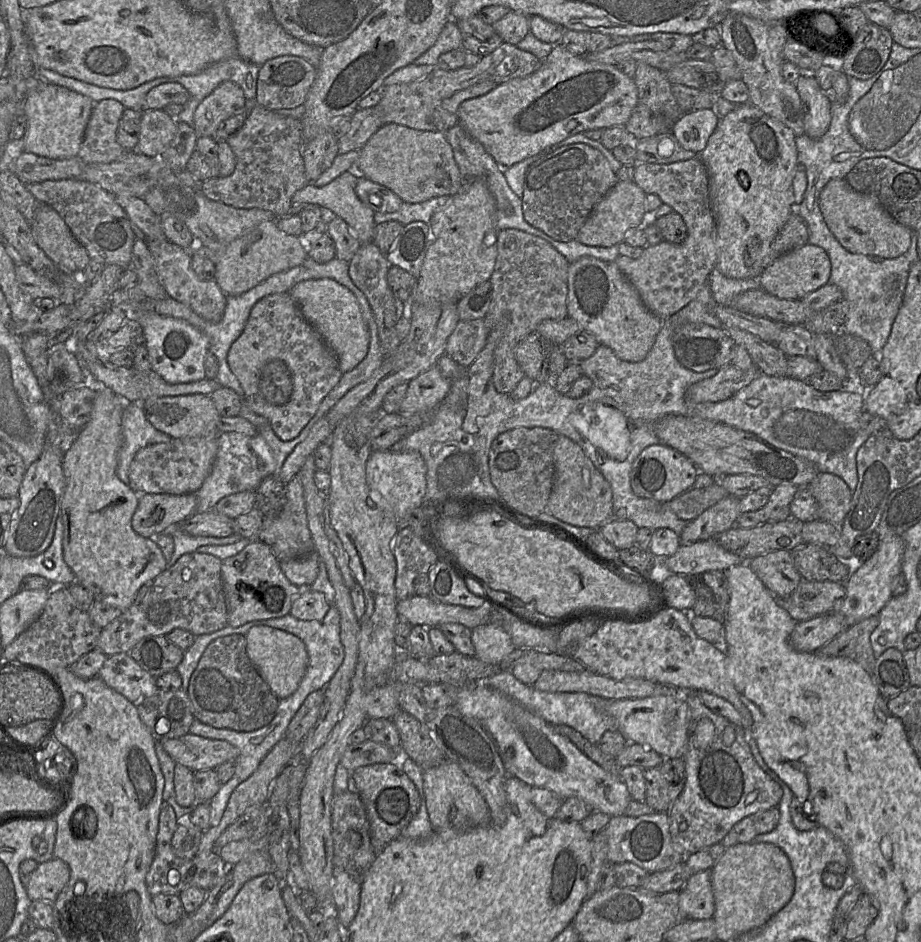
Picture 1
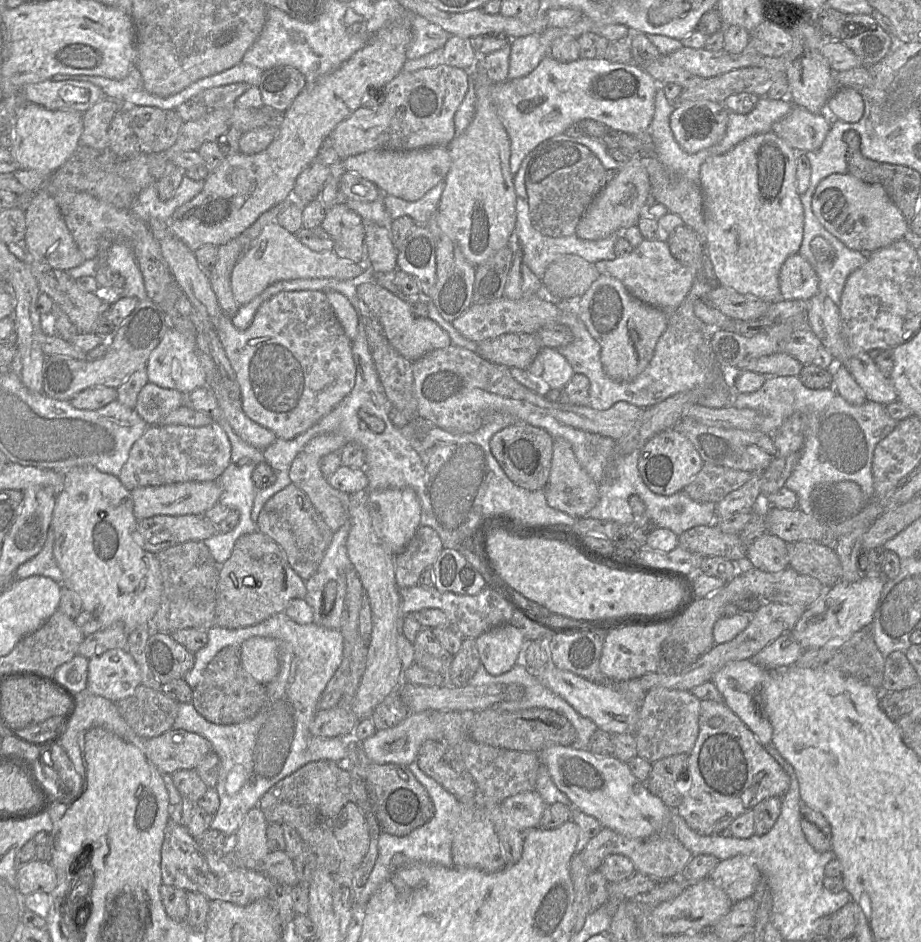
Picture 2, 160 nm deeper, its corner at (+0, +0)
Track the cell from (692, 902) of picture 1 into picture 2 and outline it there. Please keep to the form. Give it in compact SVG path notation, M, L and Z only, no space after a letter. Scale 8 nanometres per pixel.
M745 855L720 860L709 877L729 896L733 904L753 896L762 881L760 870Z

